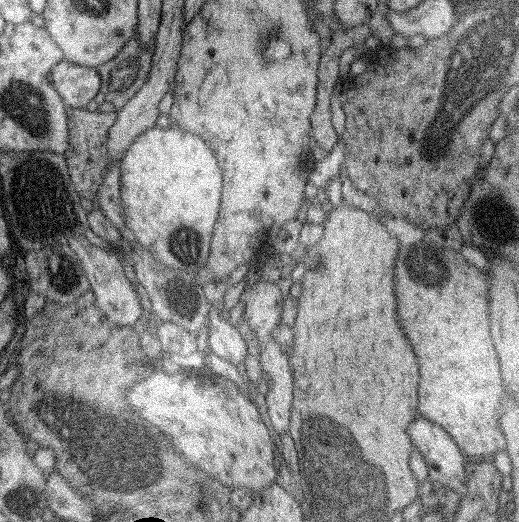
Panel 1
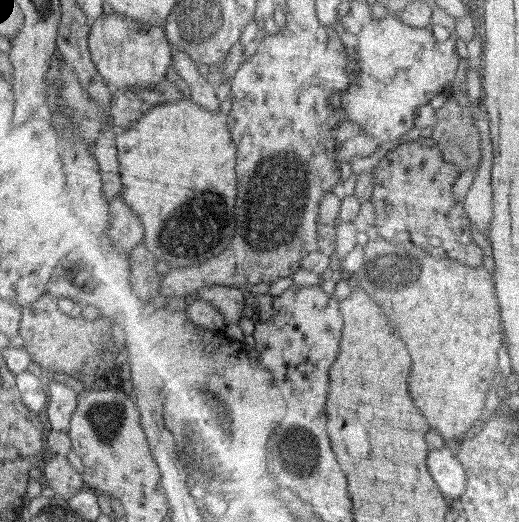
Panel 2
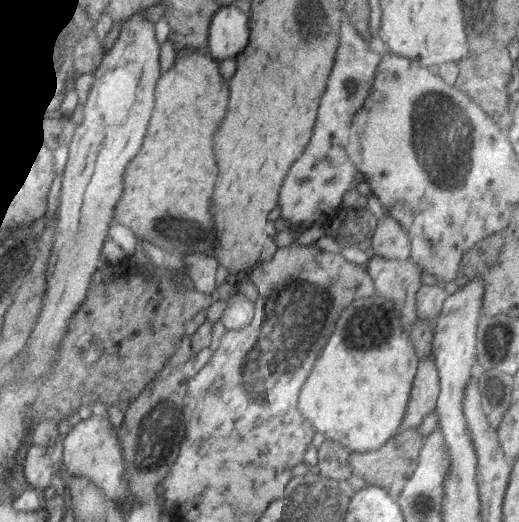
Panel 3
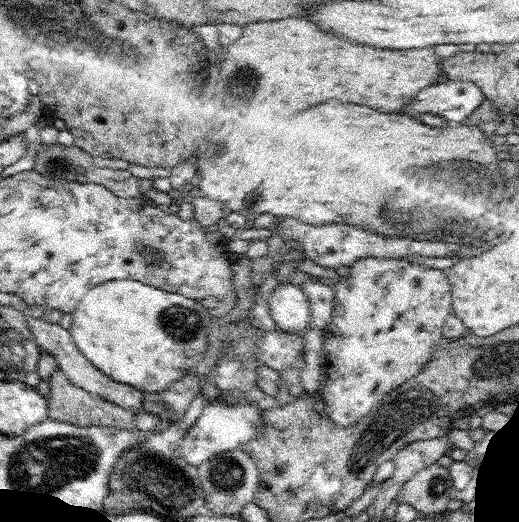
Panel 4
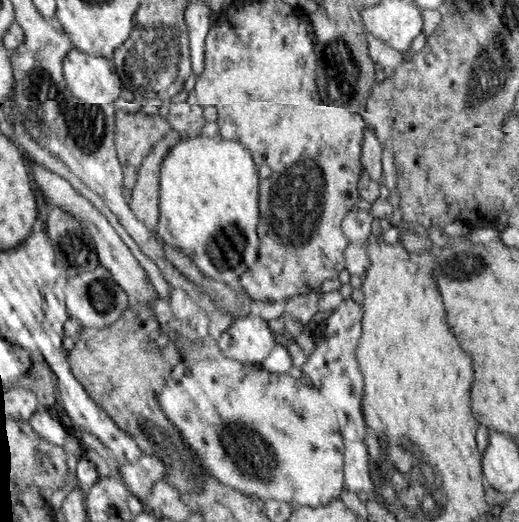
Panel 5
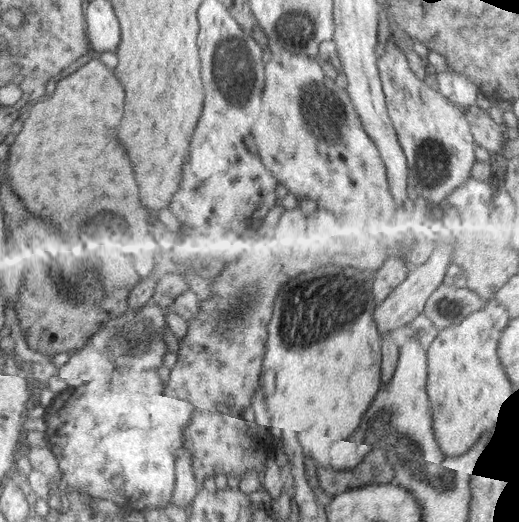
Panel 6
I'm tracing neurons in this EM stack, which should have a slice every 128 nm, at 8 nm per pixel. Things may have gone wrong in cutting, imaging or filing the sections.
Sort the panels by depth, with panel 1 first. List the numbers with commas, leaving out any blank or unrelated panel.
1, 4, 5, 3, 2, 6

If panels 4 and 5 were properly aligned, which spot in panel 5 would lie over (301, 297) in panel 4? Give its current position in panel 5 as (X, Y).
(279, 348)

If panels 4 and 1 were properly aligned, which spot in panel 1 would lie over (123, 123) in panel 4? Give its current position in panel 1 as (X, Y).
(381, 131)

